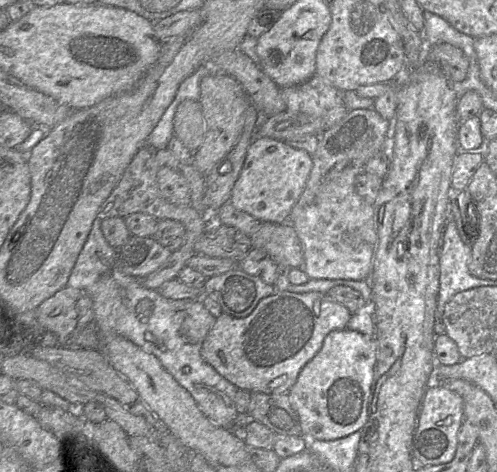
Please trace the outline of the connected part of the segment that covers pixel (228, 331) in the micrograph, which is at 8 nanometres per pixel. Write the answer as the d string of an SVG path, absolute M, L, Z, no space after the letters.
M276 291L260 300L246 317L235 318L226 313L217 317L201 343L201 356L238 389L266 394L287 394L302 368L320 351L326 336L332 331L345 329L352 315L351 311L333 301L326 293Z

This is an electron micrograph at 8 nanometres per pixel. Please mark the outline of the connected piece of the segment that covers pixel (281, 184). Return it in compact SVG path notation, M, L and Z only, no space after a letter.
M255 137L247 149L242 170L231 191L230 201L236 209L261 222L287 222L306 187L312 167L313 158L308 152L293 148L284 141Z

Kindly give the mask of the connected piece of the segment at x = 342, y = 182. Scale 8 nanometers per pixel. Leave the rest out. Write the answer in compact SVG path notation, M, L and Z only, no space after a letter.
M347 166L330 182L326 182L314 201L293 219L293 227L304 252L303 271L310 279L369 280L378 247L375 209L355 191L355 179L364 172L362 167Z

